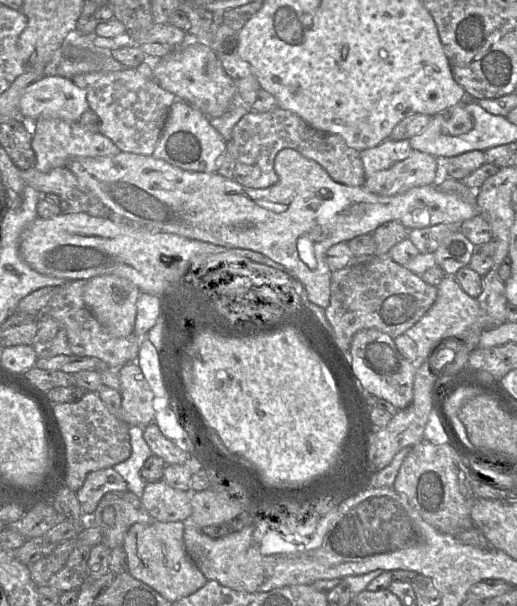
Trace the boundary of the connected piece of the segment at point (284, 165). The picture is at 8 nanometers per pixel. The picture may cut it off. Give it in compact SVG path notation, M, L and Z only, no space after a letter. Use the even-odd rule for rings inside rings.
M291 148L282 149L275 158L274 169L279 177L279 181L275 185L263 189L245 187L234 179L228 179L217 172L206 173L187 171L173 166L162 159L154 157L153 155L149 156L123 151L113 156L72 158L67 163L66 168L68 168L76 176L82 186L85 186L94 193L111 212L123 216L140 225L140 227L132 228L148 229L150 232L172 233L188 239L204 241L224 246L226 248L242 248L261 253L283 265L291 276L299 280L304 285L308 300L323 309L326 309L330 304L331 276L333 272L326 261L326 255L328 249L333 245L340 242L348 242L359 235L373 233L380 225L389 221L399 221L409 230L412 230L430 227L440 223L461 224L463 221L471 219L479 214L473 201L464 200L460 196L445 192L435 185L414 187L404 193L393 196L381 196L369 192L364 188L364 186L351 187L338 183L330 177L327 171L319 163L304 157L301 153Z

